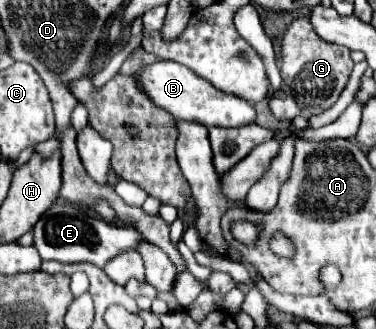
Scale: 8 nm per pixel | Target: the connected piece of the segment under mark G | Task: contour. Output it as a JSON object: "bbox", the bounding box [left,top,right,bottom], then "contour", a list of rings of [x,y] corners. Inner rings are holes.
{"bbox":[269,18,353,120],"contour":[[[297,18],[283,34],[279,68],[283,82],[281,88],[275,90],[269,98],[269,110],[279,120],[293,120],[295,116],[311,118],[331,108],[349,82],[353,60],[349,56],[349,48],[341,48],[337,44],[321,40],[313,32],[307,18]]]}

